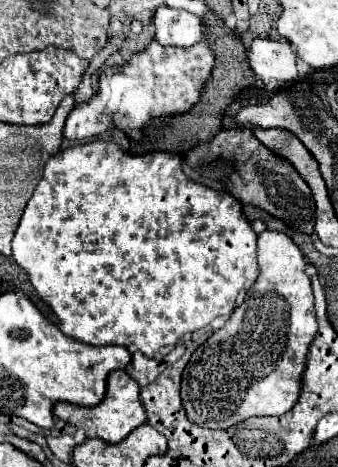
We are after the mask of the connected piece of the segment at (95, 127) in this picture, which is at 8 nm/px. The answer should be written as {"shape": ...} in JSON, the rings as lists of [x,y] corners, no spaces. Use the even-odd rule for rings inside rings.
{"shape":[[[152,41],[144,51],[134,53],[132,61],[124,67],[108,67],[100,75],[100,89],[90,103],[78,105],[70,111],[64,137],[82,141],[108,131],[112,125],[120,127],[128,137],[140,139],[142,129],[156,117],[168,117],[188,111],[200,93],[200,83],[212,71],[212,51],[204,41],[192,47],[162,47]]]}

